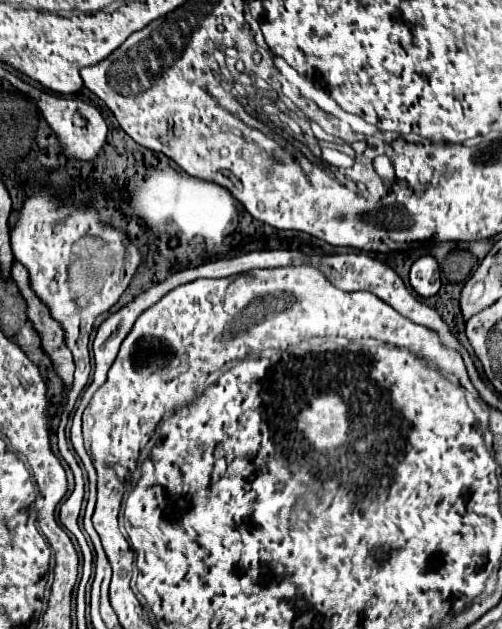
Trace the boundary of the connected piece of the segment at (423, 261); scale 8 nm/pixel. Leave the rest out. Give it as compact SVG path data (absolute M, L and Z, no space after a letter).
M423 255L411 265L409 273L409 283L411 287L421 295L421 297L431 297L439 291L439 265L435 257Z

